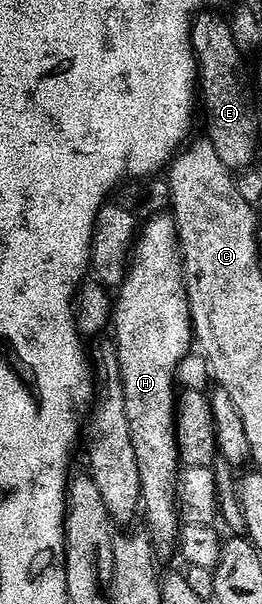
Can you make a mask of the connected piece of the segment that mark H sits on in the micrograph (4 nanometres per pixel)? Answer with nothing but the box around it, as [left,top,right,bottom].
[111,213,194,547]

